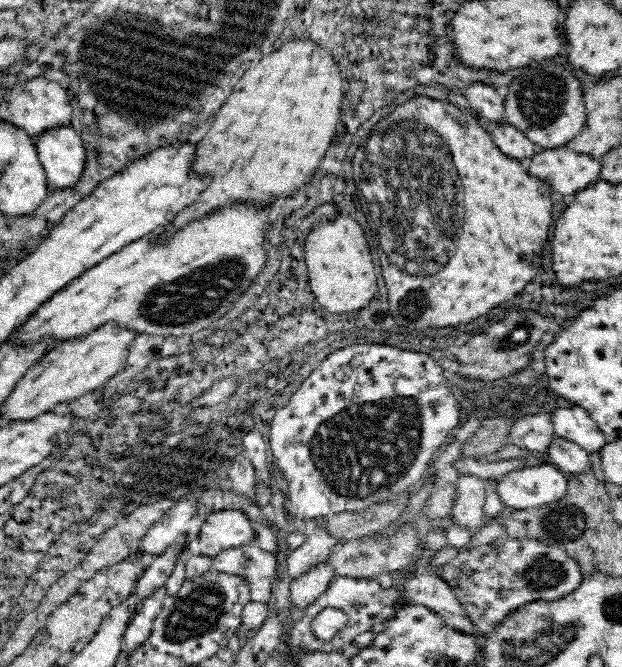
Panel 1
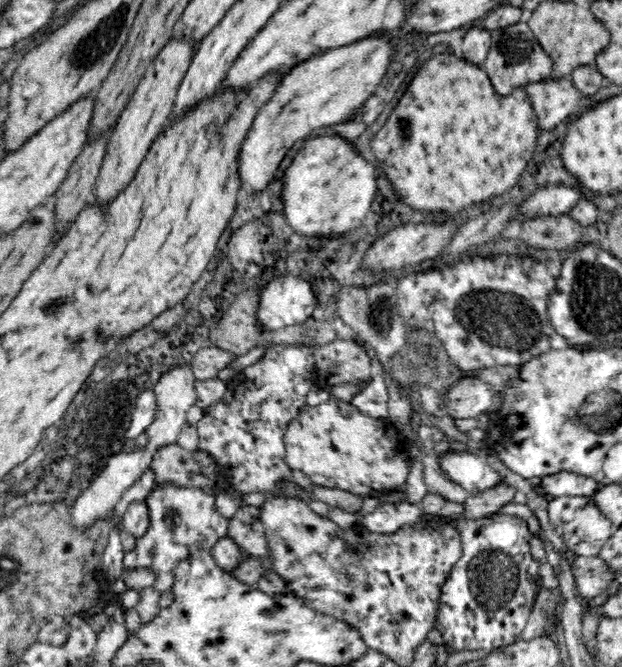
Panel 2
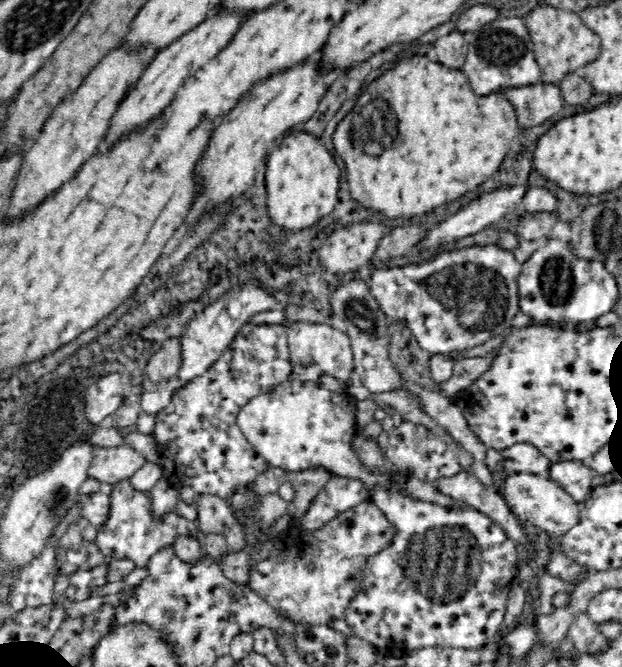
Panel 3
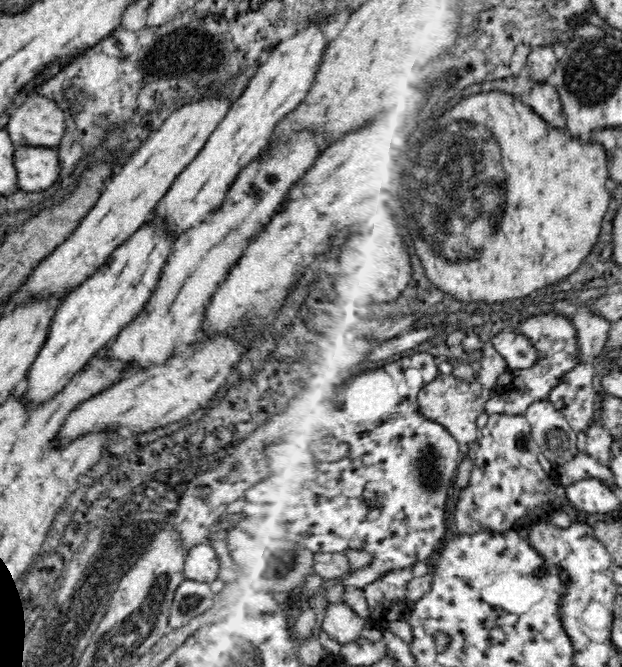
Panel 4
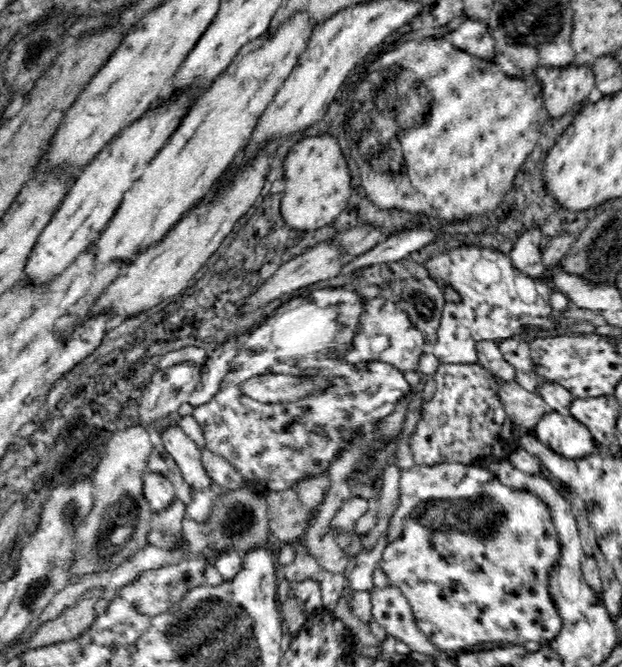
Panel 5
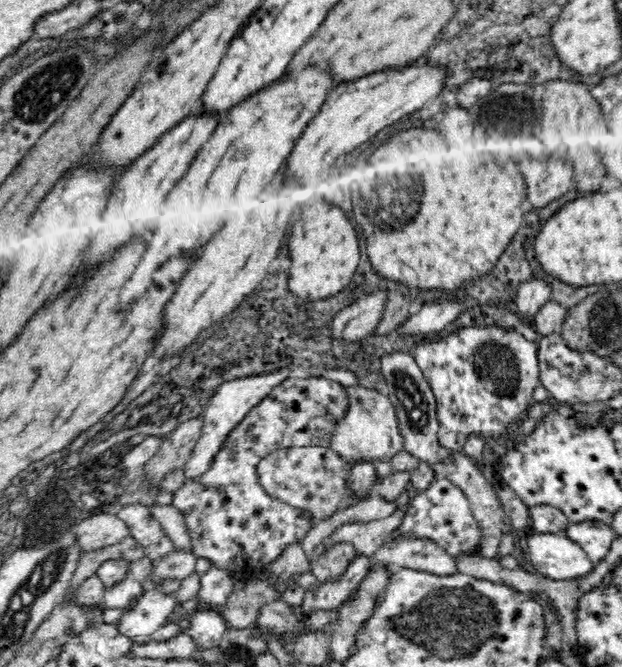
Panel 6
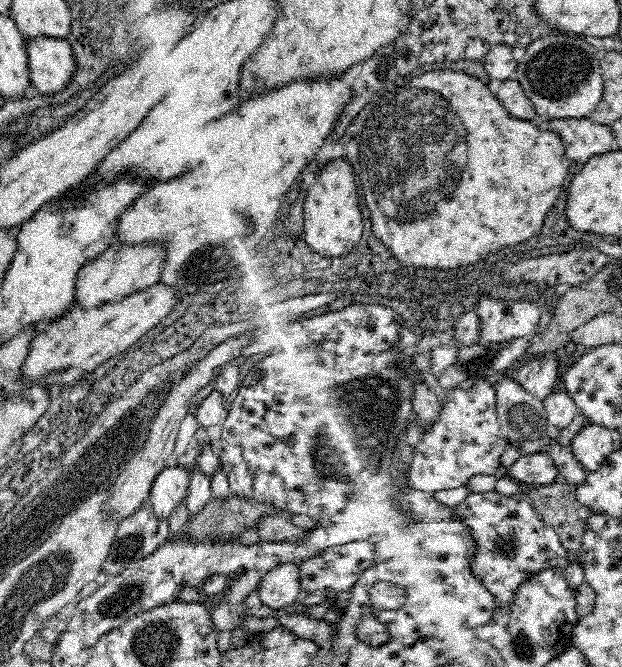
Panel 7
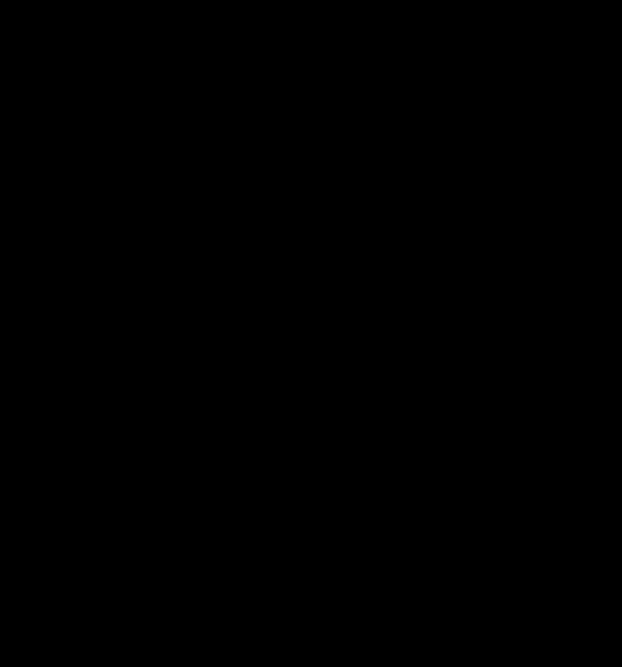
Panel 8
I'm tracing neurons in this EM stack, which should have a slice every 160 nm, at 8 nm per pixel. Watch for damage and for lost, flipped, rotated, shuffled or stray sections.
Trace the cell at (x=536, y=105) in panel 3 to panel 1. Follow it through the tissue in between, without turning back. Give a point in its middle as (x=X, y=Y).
(x=569, y=173)

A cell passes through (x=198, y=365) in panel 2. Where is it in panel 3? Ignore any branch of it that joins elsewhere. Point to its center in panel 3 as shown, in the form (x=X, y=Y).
(x=166, y=363)

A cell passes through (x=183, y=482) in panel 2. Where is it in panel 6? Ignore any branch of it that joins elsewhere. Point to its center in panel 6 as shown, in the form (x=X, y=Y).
(x=98, y=532)

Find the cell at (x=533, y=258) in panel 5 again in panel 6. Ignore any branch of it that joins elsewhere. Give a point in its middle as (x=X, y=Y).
(x=529, y=297)

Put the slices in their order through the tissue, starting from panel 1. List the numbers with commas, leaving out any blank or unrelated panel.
1, 7, 4, 5, 6, 3, 2

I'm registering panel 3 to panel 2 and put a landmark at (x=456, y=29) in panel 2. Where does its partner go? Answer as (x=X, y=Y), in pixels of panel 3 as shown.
(x=432, y=23)

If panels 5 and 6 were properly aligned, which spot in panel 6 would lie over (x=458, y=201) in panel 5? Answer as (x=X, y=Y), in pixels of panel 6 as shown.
(x=455, y=288)

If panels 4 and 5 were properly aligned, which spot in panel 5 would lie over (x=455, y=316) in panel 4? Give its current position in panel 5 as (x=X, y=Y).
(x=396, y=247)

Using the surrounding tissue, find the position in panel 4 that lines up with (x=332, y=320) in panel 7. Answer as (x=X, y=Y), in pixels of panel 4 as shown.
(x=394, y=374)

